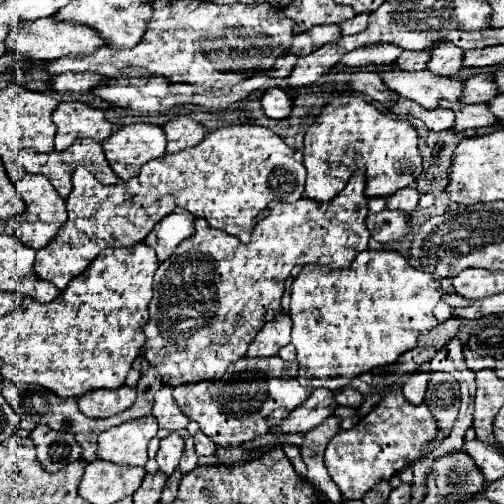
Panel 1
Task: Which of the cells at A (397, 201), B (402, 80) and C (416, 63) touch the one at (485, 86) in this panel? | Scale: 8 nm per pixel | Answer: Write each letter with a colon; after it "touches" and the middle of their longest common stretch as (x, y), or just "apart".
A: apart
B: touches (462, 90)
C: apart

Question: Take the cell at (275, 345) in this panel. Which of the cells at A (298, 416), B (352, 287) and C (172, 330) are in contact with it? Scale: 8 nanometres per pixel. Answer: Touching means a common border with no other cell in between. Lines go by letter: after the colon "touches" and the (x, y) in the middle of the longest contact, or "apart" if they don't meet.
A: apart
B: touches (290, 330)
C: touches (260, 330)

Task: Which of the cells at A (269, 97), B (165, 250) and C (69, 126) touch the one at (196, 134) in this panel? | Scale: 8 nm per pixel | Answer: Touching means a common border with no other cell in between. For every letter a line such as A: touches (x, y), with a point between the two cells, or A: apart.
A: apart
B: apart
C: apart

